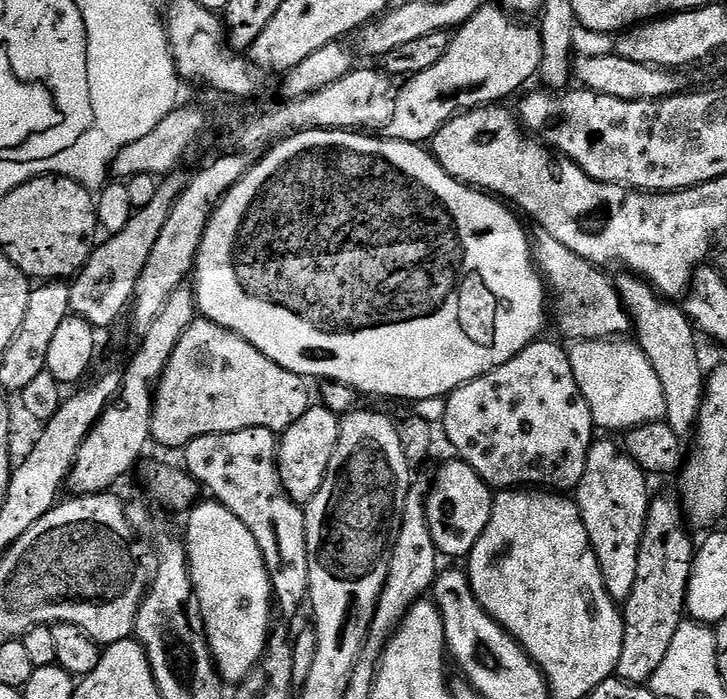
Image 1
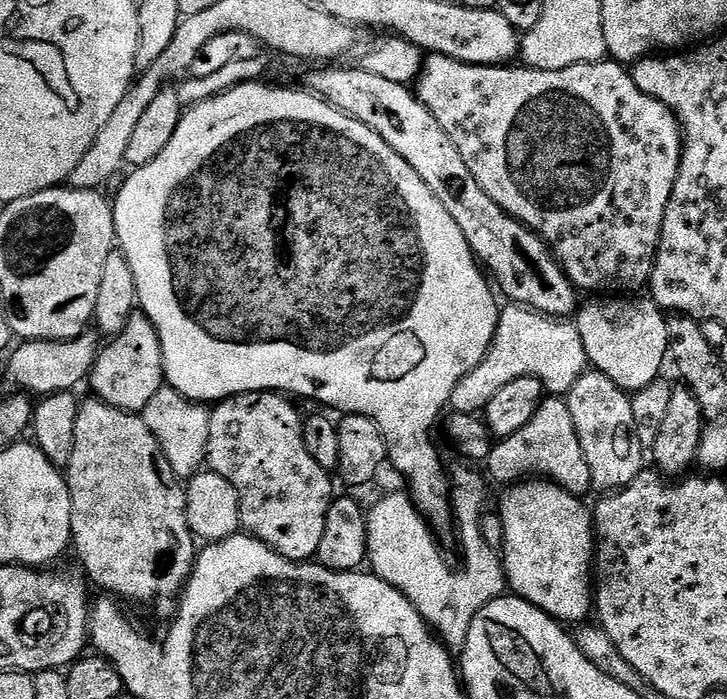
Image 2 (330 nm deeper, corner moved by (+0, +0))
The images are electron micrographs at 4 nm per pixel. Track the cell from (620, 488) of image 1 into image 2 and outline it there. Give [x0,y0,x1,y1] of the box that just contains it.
[566,370,646,494]

